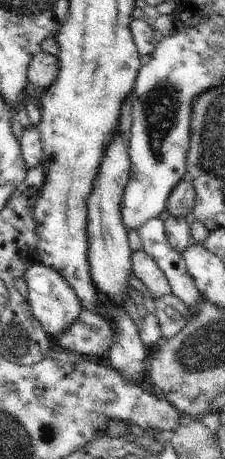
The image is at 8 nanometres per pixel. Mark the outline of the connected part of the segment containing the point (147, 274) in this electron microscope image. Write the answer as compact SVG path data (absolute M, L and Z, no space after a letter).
M139 249L132 253L131 263L133 275L147 286L147 293L153 298L161 295L171 294L171 287L163 271L159 269L151 255L147 255L145 250Z

